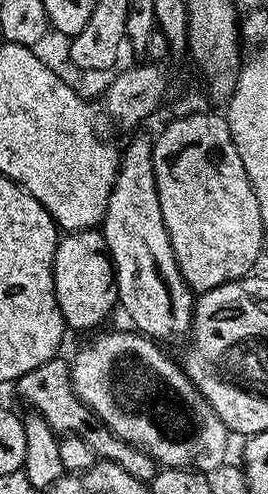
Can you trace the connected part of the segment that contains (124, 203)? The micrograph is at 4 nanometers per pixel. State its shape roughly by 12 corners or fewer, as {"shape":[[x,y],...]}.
{"shape":[[153,139],[122,150],[101,232],[140,334],[192,328],[163,225]]}

